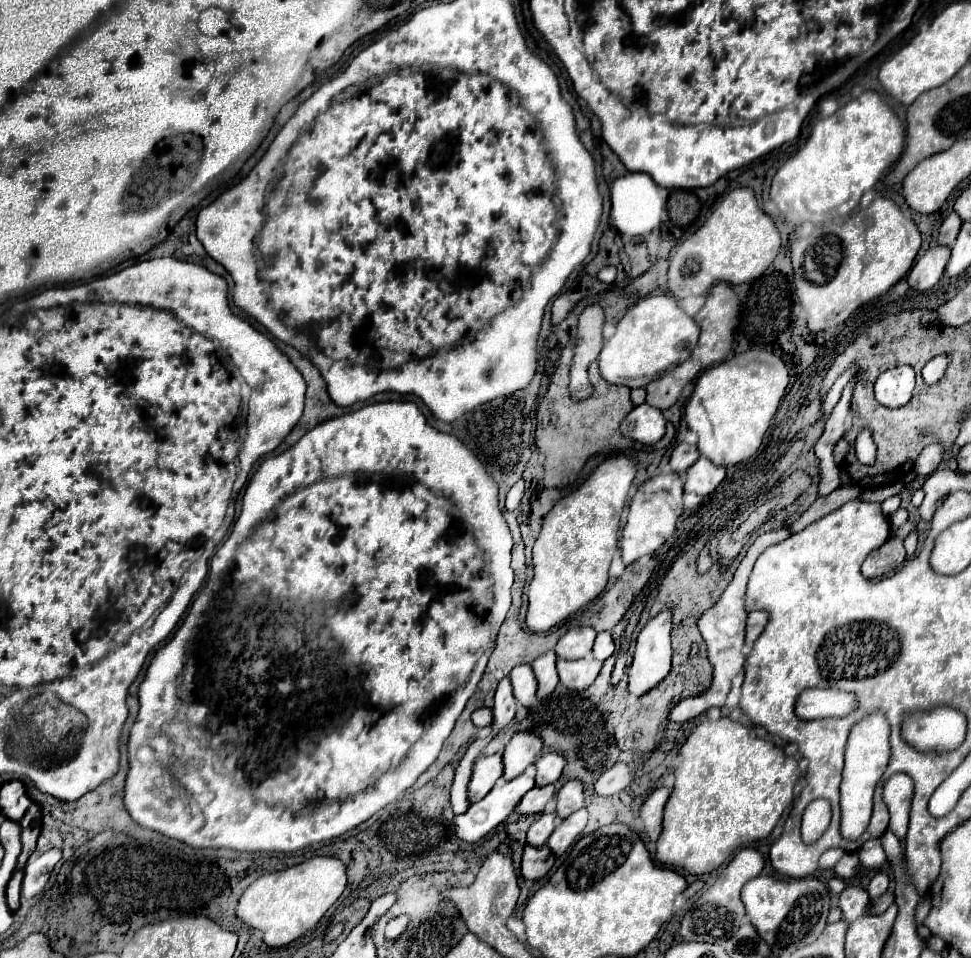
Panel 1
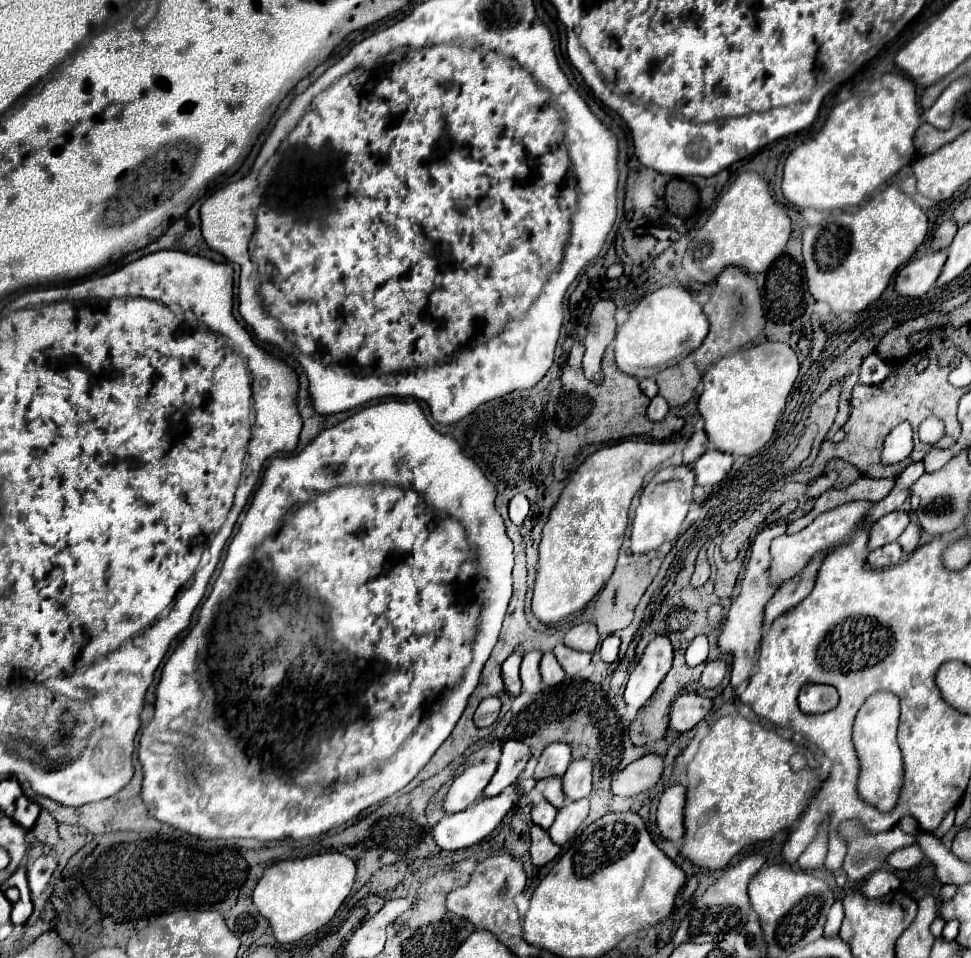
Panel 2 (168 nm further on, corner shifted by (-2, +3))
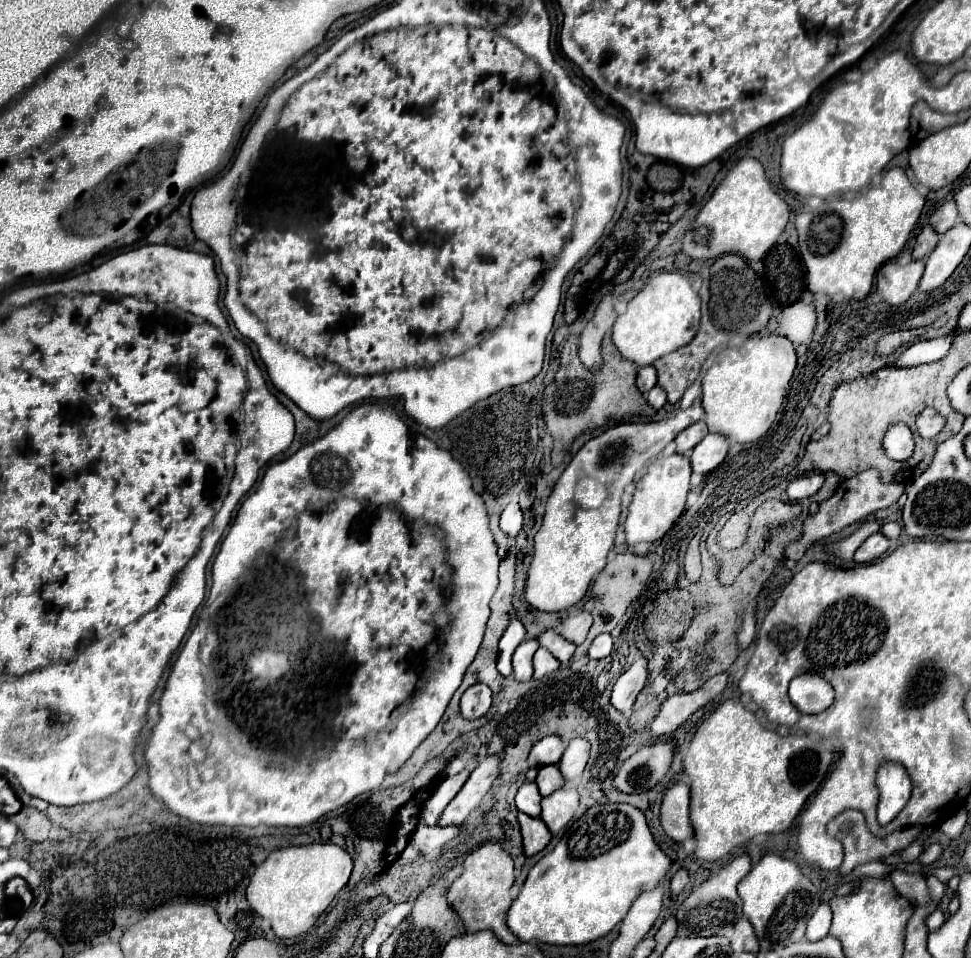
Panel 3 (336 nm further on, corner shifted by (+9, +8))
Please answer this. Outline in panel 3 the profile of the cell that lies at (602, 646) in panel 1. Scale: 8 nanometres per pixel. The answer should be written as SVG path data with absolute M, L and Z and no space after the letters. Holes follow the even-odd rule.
M610 633L598 635L598 637L592 641L590 649L588 649L588 655L590 655L592 659L604 659L604 657L608 657L610 653L612 653L612 637L610 637Z

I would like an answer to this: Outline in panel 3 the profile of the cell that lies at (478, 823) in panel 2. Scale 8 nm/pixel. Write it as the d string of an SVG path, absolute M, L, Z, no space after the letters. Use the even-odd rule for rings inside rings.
M418 825L414 839L408 847L410 855L428 855L434 849L440 849L442 845L450 843L452 839L456 839L460 835L462 827L460 825Z

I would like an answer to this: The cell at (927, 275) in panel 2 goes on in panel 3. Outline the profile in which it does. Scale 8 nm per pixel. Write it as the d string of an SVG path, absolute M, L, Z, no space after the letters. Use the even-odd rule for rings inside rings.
M924 259L910 261L908 265L898 265L892 261L884 263L876 275L882 299L890 305L902 305L916 291L922 273L924 273Z

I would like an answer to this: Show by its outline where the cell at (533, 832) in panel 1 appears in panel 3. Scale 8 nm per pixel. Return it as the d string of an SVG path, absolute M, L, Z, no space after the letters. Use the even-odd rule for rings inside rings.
M524 783L516 793L516 807L530 817L540 817L540 801L542 795L538 793L536 783Z

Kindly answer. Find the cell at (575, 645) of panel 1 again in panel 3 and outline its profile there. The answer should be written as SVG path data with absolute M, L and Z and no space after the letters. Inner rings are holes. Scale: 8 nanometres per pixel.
M582 611L582 613L578 613L578 615L570 615L570 617L562 623L562 631L560 631L560 635L566 637L568 641L580 645L580 643L584 643L590 625L592 625L592 617L590 617L590 613Z

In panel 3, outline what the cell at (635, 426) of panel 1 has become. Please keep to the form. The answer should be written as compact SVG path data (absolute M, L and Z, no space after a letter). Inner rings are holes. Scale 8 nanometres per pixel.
M654 387L654 389L650 389L650 391L648 391L646 401L648 401L648 405L650 405L650 407L660 409L660 407L666 403L666 393L664 393L660 387Z

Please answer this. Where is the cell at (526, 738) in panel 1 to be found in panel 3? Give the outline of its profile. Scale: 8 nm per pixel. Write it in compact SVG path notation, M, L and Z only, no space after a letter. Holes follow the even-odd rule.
M488 755L468 777L460 793L452 799L452 803L444 809L440 817L440 825L462 825L466 817L470 815L472 809L478 807L482 797L488 793L496 777L500 775L500 757L498 755Z

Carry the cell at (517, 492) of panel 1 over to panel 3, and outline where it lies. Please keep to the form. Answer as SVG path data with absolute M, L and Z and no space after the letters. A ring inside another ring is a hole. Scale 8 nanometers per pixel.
M518 503L506 505L506 509L502 511L502 517L500 517L500 529L510 537L518 535L518 531L522 529L522 511L520 511Z

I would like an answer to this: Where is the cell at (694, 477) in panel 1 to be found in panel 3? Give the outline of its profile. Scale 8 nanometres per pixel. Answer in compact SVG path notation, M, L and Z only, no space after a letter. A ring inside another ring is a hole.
M708 433L694 449L690 455L692 471L694 473L710 473L714 471L726 457L730 443L726 437L718 433Z

